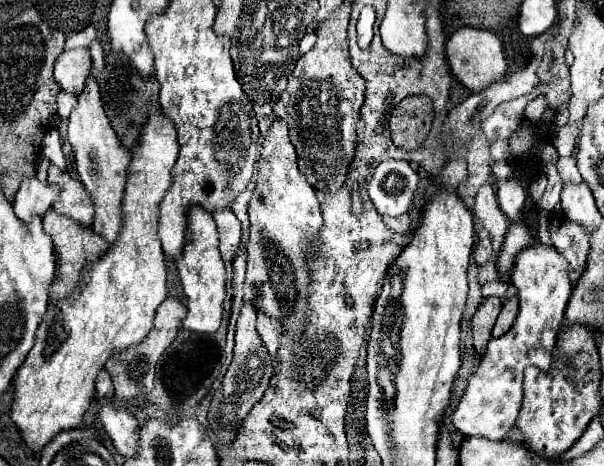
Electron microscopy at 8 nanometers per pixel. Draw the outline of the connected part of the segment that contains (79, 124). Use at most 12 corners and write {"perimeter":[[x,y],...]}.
{"perimeter":[[90,74],[68,118],[92,230],[114,244],[130,154]]}

